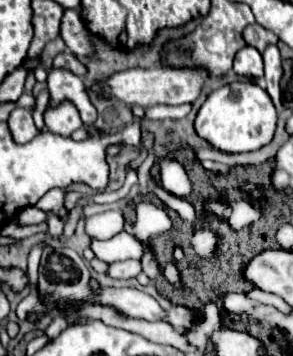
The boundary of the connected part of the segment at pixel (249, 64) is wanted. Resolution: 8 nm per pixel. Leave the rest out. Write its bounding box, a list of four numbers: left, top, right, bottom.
[234,45,262,77]

